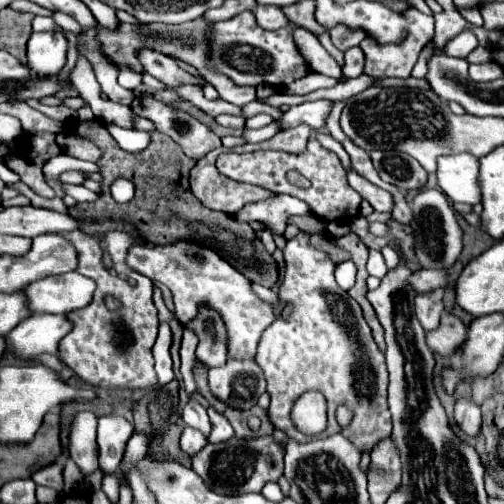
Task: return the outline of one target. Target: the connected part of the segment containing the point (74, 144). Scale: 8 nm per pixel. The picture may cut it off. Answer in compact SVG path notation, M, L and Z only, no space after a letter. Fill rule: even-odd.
M60 133L60 135L56 135L56 143L60 147L64 147L64 153L78 157L78 159L84 159L84 161L96 161L100 157L100 151L88 139L82 139L76 135Z

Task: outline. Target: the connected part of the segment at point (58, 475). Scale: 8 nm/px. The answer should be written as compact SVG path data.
M54 461L42 469L38 469L32 479L38 483L38 485L48 485L48 487L54 487L56 491L62 491L64 487L64 475L62 475L62 463L60 461Z

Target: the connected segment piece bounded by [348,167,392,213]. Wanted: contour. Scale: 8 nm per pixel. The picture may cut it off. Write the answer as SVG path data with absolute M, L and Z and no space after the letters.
M354 167L348 169L348 183L374 207L374 211L392 211L392 195L364 179L358 171L354 171Z

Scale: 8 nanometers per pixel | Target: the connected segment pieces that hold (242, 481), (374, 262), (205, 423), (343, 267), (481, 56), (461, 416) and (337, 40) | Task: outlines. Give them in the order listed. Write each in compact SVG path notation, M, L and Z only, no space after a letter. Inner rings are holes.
M232 437L224 443L208 443L192 457L192 469L204 479L206 487L220 495L242 495L260 491L268 481L276 481L284 469L284 445L272 441L272 437L238 439Z
M370 249L370 257L368 257L368 273L370 273L370 275L374 275L374 277L380 277L380 279L388 273L386 263L384 263L384 259L382 259L382 253L380 253L380 251Z
M188 401L188 405L182 411L182 419L184 419L186 425L196 427L198 431L202 431L204 437L208 437L210 431L212 431L212 425L210 425L206 409L200 403L196 403L196 401Z
M351 260L342 261L336 265L336 279L354 279L354 283L348 285L348 290L355 284L357 268Z
M476 47L468 55L468 63L486 63L486 61L492 61L492 49L488 47Z
M472 401L456 403L454 419L464 435L476 437L480 433L480 407L476 407Z
M336 25L332 27L330 31L330 37L332 37L332 43L340 49L340 51L346 51L354 45L358 45L364 37L366 37L366 31L364 29L350 29L346 25Z

